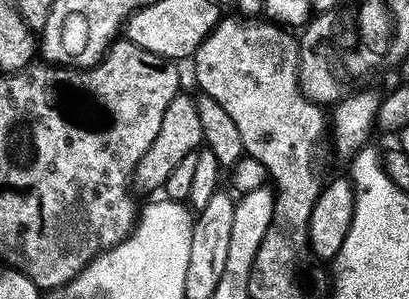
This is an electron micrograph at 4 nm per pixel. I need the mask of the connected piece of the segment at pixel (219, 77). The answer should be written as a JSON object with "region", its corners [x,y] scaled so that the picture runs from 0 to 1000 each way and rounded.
{"region":[[[587,54],[543,60],[518,117],[504,130],[469,201],[477,264],[487,304],[540,351],[565,388],[589,448],[599,498],[599,525],[628,538],[641,569],[648,565],[677,602],[672,615],[675,679],[663,759],[653,759],[645,819],[726,819],[738,876],[768,870],[756,823],[756,763],[760,719],[790,632],[797,599],[785,595],[775,569],[785,492],[780,475],[800,445],[804,405],[782,355],[756,338],[738,311],[733,278],[736,164],[729,127],[699,94],[658,70],[601,70]]]}

